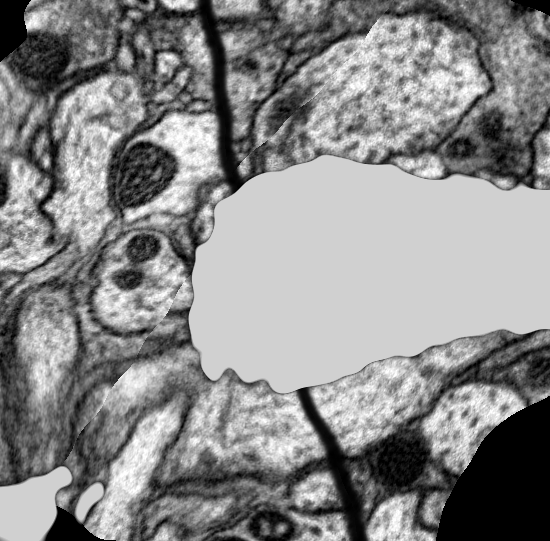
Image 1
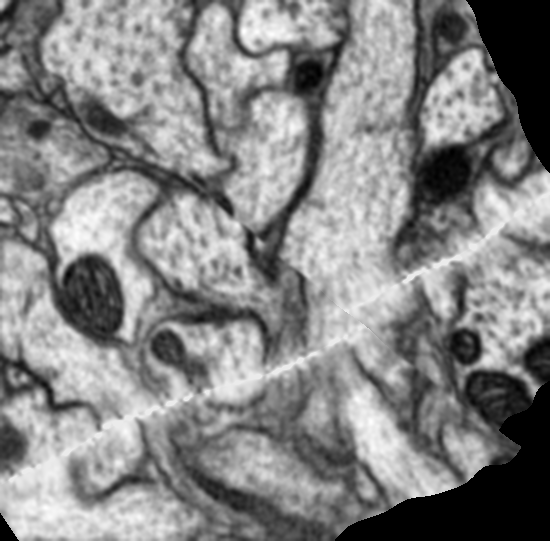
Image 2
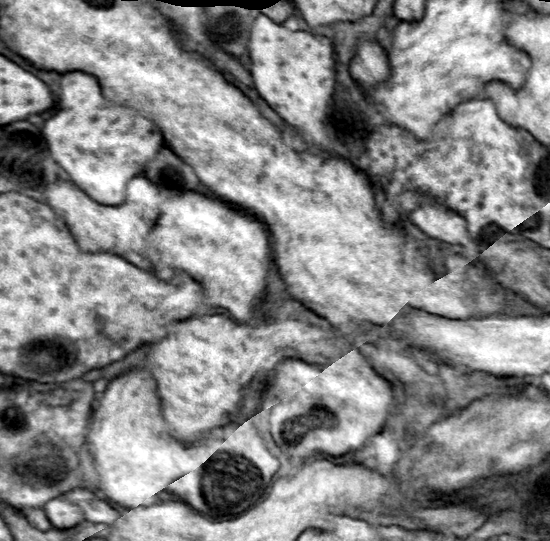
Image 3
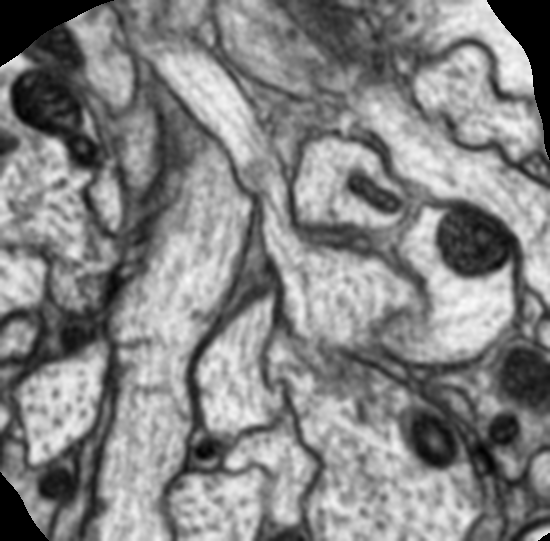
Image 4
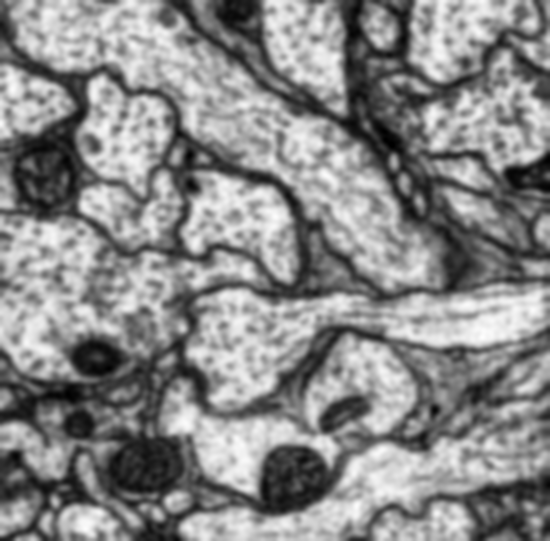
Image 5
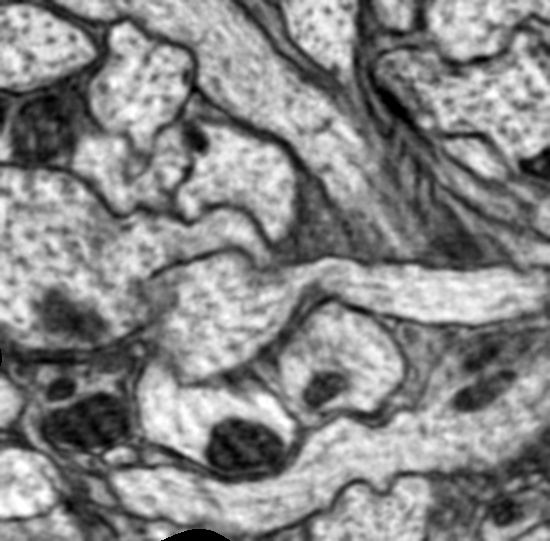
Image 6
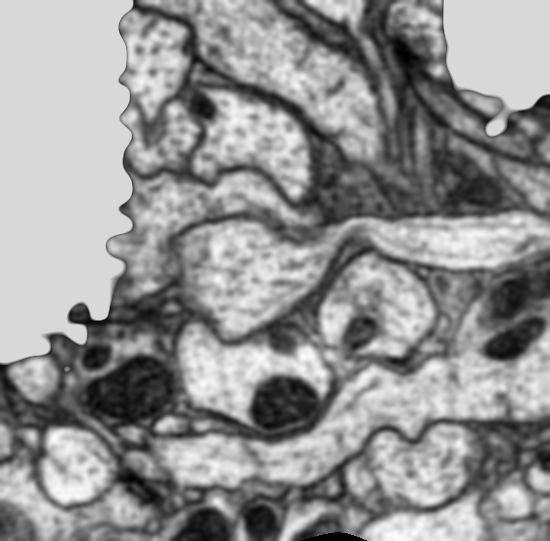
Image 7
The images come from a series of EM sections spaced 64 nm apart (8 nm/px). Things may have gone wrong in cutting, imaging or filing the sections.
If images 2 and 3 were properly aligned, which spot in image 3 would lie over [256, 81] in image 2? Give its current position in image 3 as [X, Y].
[147, 218]

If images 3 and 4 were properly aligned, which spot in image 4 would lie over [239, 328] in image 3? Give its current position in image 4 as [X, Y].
[285, 281]

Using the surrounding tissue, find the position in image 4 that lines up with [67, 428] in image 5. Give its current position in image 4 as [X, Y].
[514, 441]

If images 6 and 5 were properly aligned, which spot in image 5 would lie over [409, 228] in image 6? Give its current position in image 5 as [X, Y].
[408, 257]

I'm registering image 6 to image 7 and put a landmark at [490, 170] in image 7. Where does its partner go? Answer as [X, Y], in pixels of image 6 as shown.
[474, 228]

